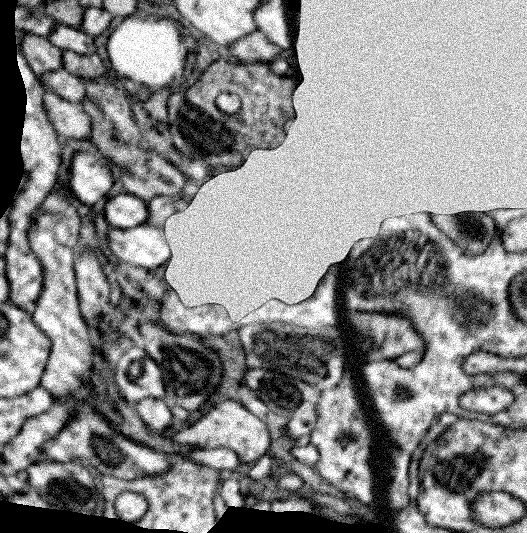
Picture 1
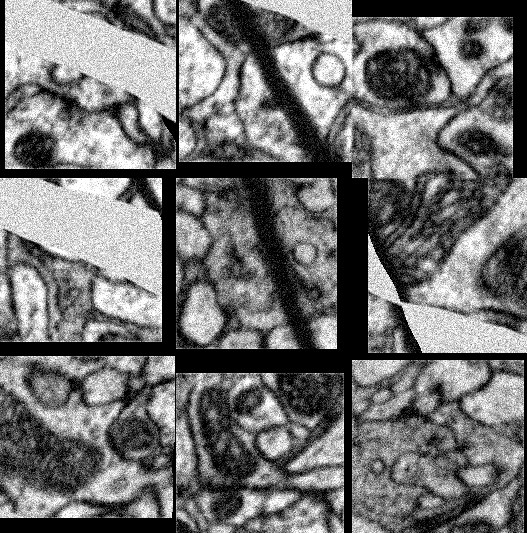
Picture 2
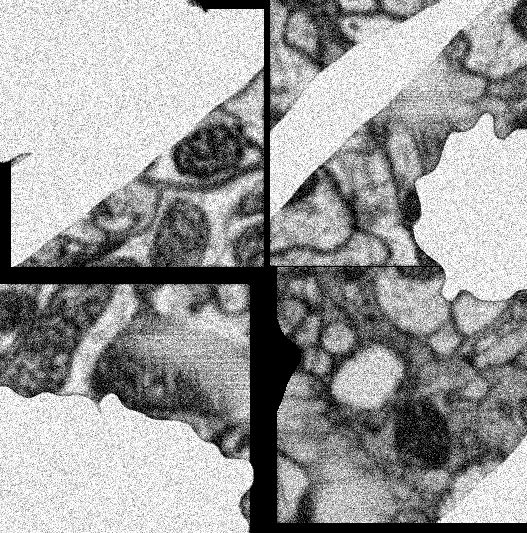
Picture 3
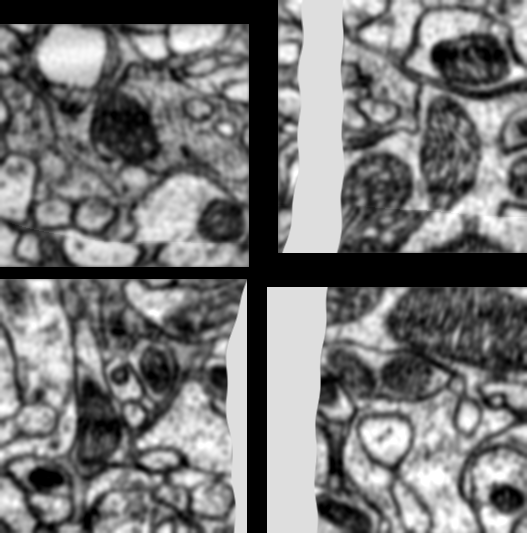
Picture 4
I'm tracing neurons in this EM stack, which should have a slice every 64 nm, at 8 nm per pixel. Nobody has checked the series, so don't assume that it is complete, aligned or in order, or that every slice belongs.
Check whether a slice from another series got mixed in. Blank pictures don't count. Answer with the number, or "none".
none

